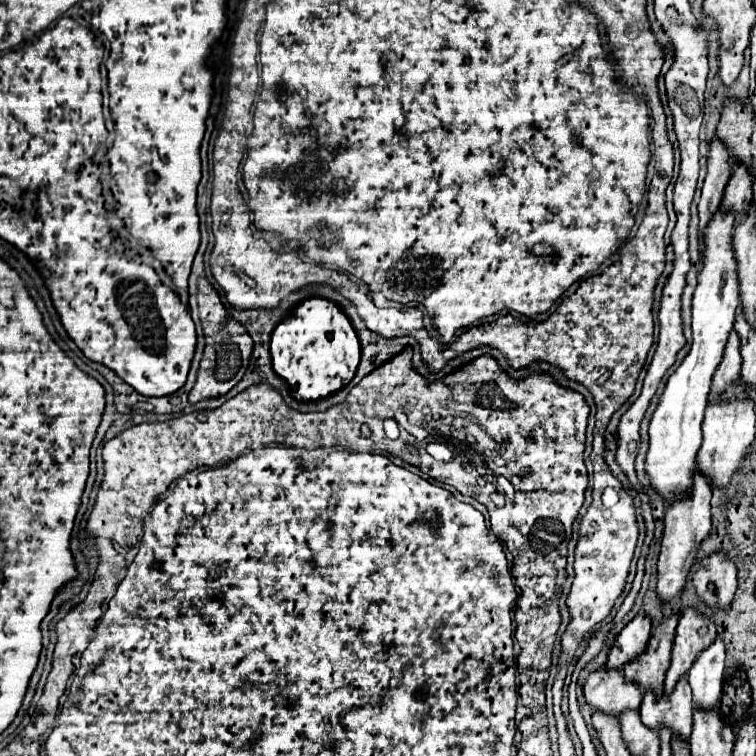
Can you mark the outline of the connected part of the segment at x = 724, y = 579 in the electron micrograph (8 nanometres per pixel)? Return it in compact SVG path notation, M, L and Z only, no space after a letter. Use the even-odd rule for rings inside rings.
M713 553L699 561L693 585L707 605L729 607L737 589L737 567L725 553Z

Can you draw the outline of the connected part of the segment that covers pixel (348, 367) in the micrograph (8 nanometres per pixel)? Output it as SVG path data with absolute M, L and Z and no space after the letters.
M311 297L293 309L293 315L279 323L271 337L273 371L287 381L297 401L319 401L343 389L357 371L361 345L351 321L331 301Z

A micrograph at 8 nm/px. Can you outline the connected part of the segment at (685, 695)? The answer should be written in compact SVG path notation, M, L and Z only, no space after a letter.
M683 675L677 681L677 687L671 695L661 695L661 699L653 699L649 691L645 691L641 707L641 721L647 727L659 729L661 725L667 725L683 739L689 739L691 735L691 715L693 715L693 701L687 677Z

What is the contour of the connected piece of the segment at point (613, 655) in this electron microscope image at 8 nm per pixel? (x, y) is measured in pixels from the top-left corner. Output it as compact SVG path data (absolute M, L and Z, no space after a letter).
M639 611L615 637L609 651L609 661L605 667L621 669L629 659L633 659L633 655L637 657L637 653L643 653L649 633L651 633L651 617Z

